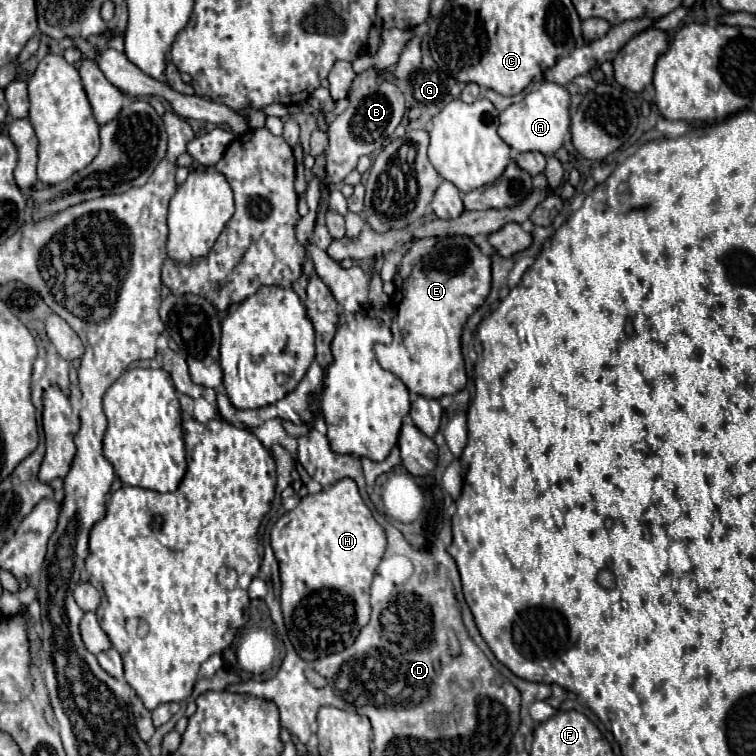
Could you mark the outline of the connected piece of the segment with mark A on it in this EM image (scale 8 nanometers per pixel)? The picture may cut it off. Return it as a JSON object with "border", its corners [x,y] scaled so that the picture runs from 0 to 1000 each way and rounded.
{"border":[[[720,107],[709,120],[701,120],[688,136],[680,136],[661,149],[659,179],[669,192],[675,192],[688,202],[714,200],[722,208],[733,205],[743,194],[743,187],[754,171],[751,139],[754,139],[754,126],[749,115]]]}

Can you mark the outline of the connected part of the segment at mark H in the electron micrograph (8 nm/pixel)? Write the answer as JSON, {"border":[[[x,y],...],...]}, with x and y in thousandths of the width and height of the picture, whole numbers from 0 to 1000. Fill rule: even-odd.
{"border":[[[450,634],[423,652],[399,657],[392,673],[376,679],[365,689],[357,705],[357,718],[370,745],[376,821],[394,866],[405,874],[415,874],[463,856],[474,835],[489,819],[489,771],[511,726],[508,700],[497,692],[492,676],[479,663],[471,639],[466,639],[466,634]]]}

